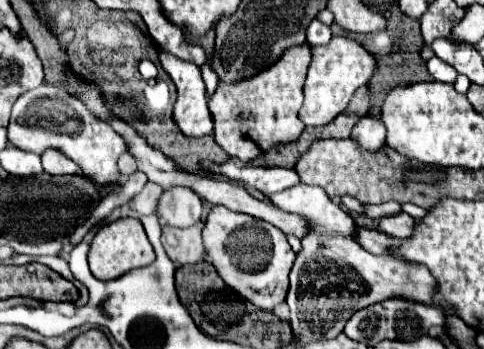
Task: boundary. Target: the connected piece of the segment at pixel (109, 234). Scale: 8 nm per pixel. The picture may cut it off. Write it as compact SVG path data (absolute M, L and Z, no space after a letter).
M124 217L124 219L118 219L118 221L114 221L98 231L94 241L90 243L88 261L90 261L90 271L96 279L112 281L112 279L118 279L132 269L150 265L154 261L154 249L144 233L142 223L138 219Z

